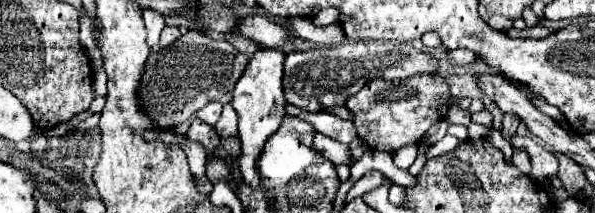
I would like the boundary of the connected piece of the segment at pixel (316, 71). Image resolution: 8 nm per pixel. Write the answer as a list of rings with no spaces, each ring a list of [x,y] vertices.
[[[357,41],[335,47],[295,51],[285,57],[283,87],[287,103],[317,113],[323,107],[345,105],[347,95],[357,93],[369,79],[405,79],[413,75],[437,75],[439,63],[433,55],[417,51],[409,41]]]

